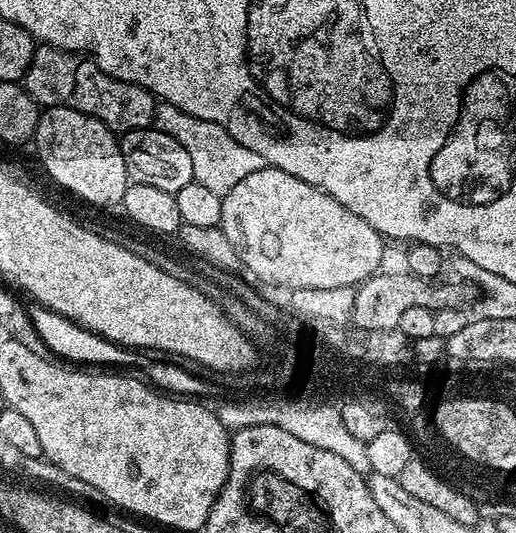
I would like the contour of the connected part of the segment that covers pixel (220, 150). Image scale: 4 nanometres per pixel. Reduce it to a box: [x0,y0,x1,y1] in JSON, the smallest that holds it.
[153,102,267,197]

